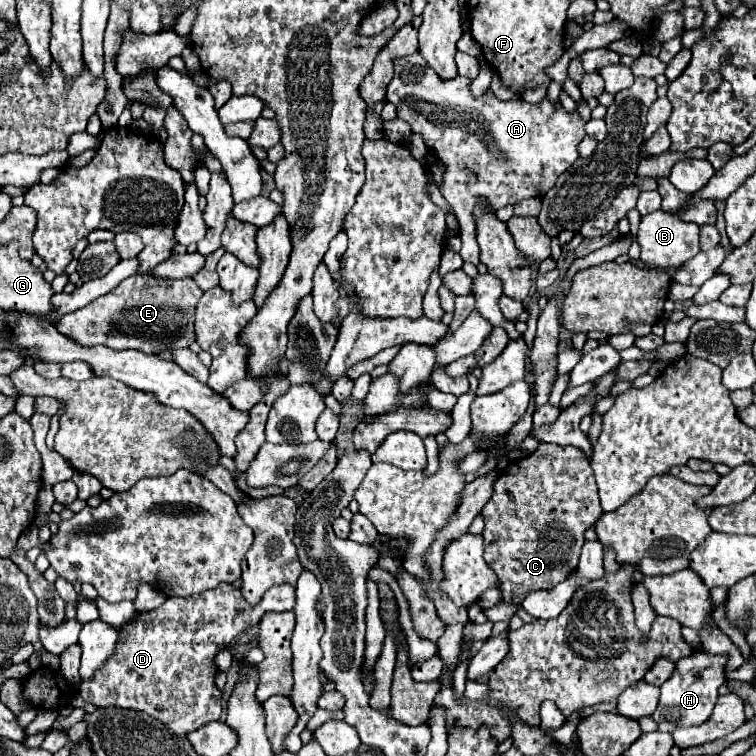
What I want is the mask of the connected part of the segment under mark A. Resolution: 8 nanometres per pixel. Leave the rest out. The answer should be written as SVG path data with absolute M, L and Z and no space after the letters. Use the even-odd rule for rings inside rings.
M419 52L395 60L395 78L387 86L387 102L397 108L397 118L401 116L415 134L423 136L427 148L443 162L443 182L439 190L443 198L451 204L459 228L461 228L461 258L463 262L479 264L479 246L477 246L477 224L473 208L477 204L487 204L489 212L495 212L503 206L517 204L525 198L541 198L557 182L557 178L579 158L577 146L585 138L585 120L577 112L567 112L557 102L553 104L547 96L539 104L529 104L523 98L517 100L499 100L491 90L481 96L471 94L471 78L455 76L451 80L441 80L433 72L433 82L429 82L429 66Z

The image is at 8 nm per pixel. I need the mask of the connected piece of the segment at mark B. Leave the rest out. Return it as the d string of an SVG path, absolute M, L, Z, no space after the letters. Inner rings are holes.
M657 210L657 212L643 216L635 238L641 248L639 260L649 268L661 268L661 270L679 268L683 262L687 262L689 258L693 258L699 252L699 226L687 224L681 218L667 214L663 210Z

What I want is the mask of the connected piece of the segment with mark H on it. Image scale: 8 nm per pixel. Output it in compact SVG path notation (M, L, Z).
M697 650L689 658L681 658L681 662L677 662L675 672L661 686L659 706L653 714L653 720L659 724L661 732L673 732L681 726L697 726L711 716L719 696L717 688L725 676L725 662L725 654L705 654L703 650Z

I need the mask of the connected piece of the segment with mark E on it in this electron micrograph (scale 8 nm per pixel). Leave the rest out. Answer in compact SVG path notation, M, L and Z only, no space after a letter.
M137 274L89 306L59 318L57 330L81 346L103 344L113 350L133 348L145 354L167 354L195 342L195 306L201 294L203 290L191 278L161 280Z

